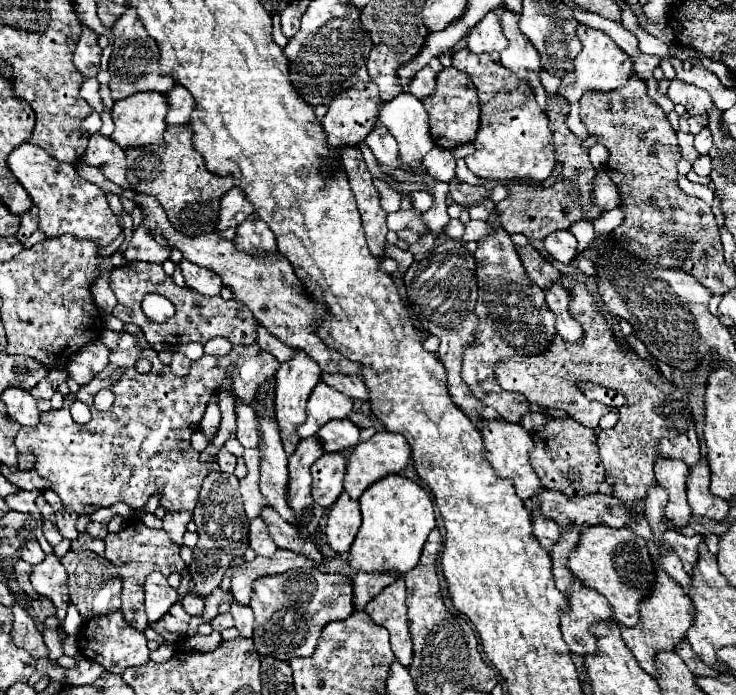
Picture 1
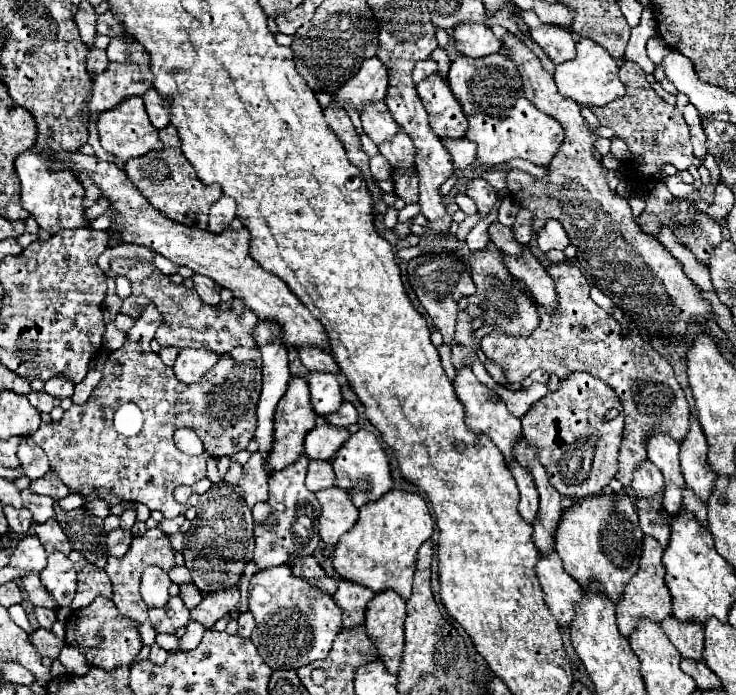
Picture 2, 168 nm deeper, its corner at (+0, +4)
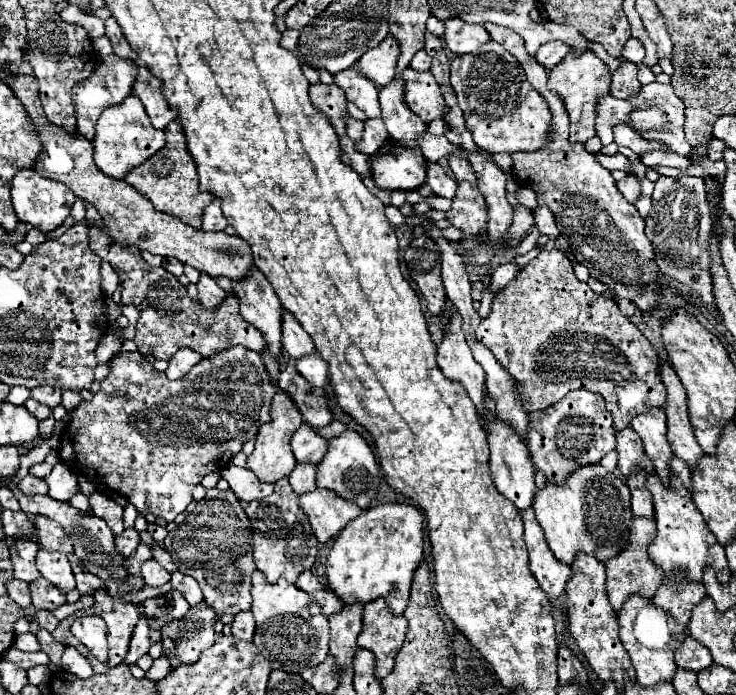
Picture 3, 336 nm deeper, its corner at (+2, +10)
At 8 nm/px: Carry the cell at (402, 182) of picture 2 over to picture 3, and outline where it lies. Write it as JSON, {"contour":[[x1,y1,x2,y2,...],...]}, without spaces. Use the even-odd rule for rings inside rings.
{"contour":[[388,139,370,157,372,179,384,191,412,191,426,179,426,161,420,149,408,149]]}

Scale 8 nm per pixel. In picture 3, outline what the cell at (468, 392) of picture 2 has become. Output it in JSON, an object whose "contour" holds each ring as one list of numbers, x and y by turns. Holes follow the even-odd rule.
{"contour":[[454,313,444,327,442,343,438,345,438,365,448,379,460,381,462,387,468,391,470,399,474,401,480,415,486,413,484,409,484,371,474,361,468,343,462,333,462,317]]}

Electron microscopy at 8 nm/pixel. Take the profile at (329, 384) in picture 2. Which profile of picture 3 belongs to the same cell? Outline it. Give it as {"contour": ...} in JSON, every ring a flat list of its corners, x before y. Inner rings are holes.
{"contour":[[316,353,300,357,296,361,296,371,314,387,328,385,328,363]]}

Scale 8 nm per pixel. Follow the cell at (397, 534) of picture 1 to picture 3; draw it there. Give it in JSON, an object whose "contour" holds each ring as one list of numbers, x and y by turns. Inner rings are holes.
{"contour":[[384,503,372,509,364,509,360,517,350,521,336,537,328,559,326,577,328,587,342,599,342,603,370,603,384,599,392,613,402,615,408,597,410,583,416,567,422,561,424,549,424,515,412,505]]}

